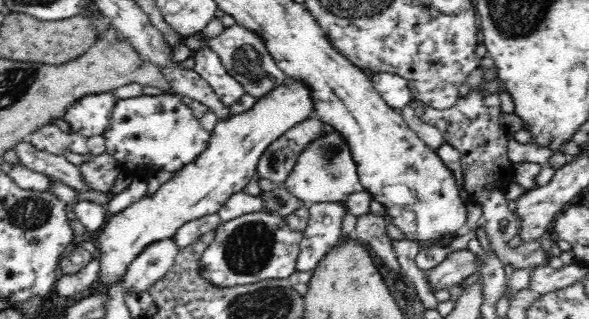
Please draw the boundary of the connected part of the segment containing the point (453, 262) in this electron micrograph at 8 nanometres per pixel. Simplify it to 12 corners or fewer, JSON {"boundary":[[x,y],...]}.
{"boundary":[[468,249],[426,271],[432,292],[451,288],[484,262]]}

